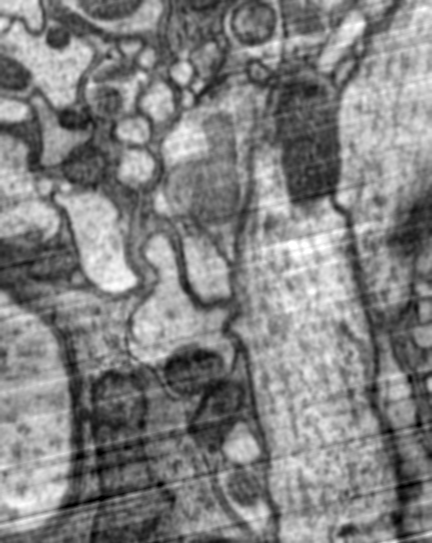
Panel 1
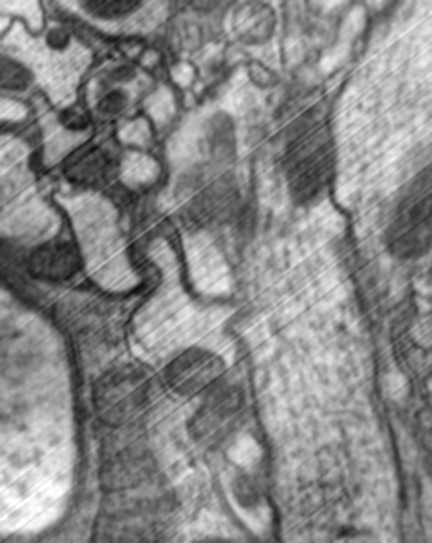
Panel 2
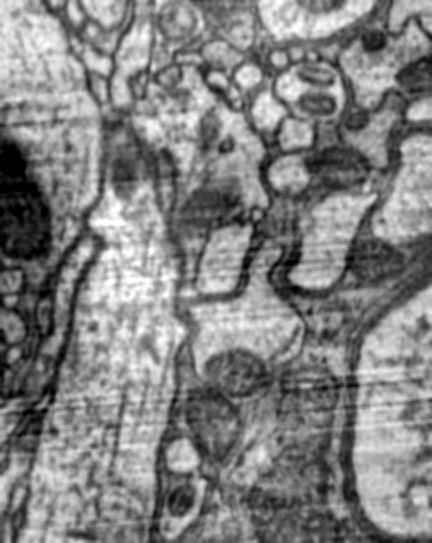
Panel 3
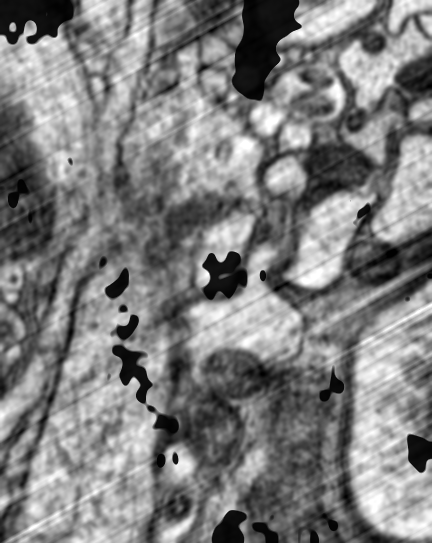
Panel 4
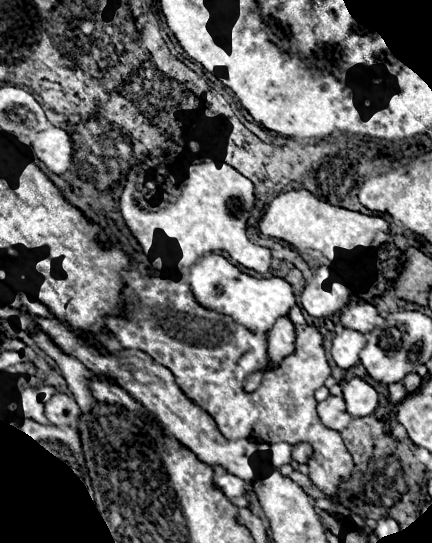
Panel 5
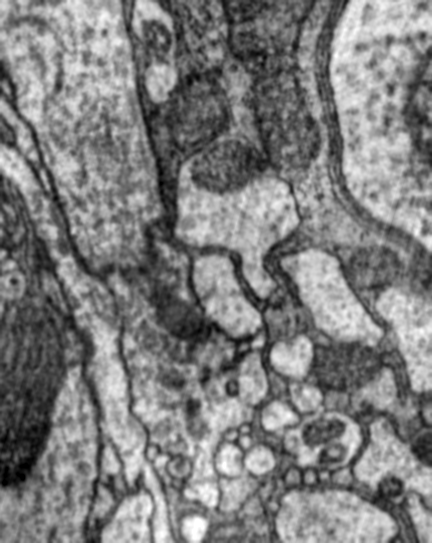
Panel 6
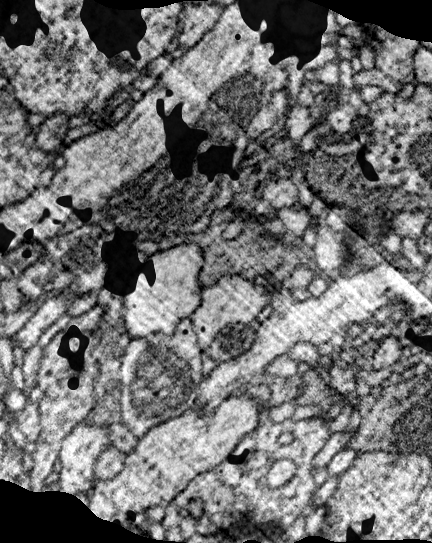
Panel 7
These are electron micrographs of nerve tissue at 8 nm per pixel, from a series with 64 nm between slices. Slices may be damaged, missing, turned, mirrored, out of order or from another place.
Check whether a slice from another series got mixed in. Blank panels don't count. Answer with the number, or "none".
7

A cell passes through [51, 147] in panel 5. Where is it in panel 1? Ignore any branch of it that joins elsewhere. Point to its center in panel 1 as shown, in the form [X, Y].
[241, 446]

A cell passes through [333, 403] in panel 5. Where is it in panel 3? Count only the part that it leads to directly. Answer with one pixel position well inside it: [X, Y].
[216, 80]

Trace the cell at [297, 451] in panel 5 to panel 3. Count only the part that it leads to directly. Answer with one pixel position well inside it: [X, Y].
[167, 78]

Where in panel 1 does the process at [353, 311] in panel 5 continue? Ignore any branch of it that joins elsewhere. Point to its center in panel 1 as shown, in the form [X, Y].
[137, 130]

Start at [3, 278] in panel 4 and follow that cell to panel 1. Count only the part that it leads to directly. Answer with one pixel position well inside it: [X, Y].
[423, 288]

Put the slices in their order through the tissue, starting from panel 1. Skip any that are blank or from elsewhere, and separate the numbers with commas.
1, 2, 3, 4, 6, 5

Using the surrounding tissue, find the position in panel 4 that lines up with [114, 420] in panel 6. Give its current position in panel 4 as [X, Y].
[101, 132]

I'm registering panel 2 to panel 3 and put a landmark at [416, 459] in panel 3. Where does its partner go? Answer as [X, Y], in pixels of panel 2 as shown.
[15, 459]

